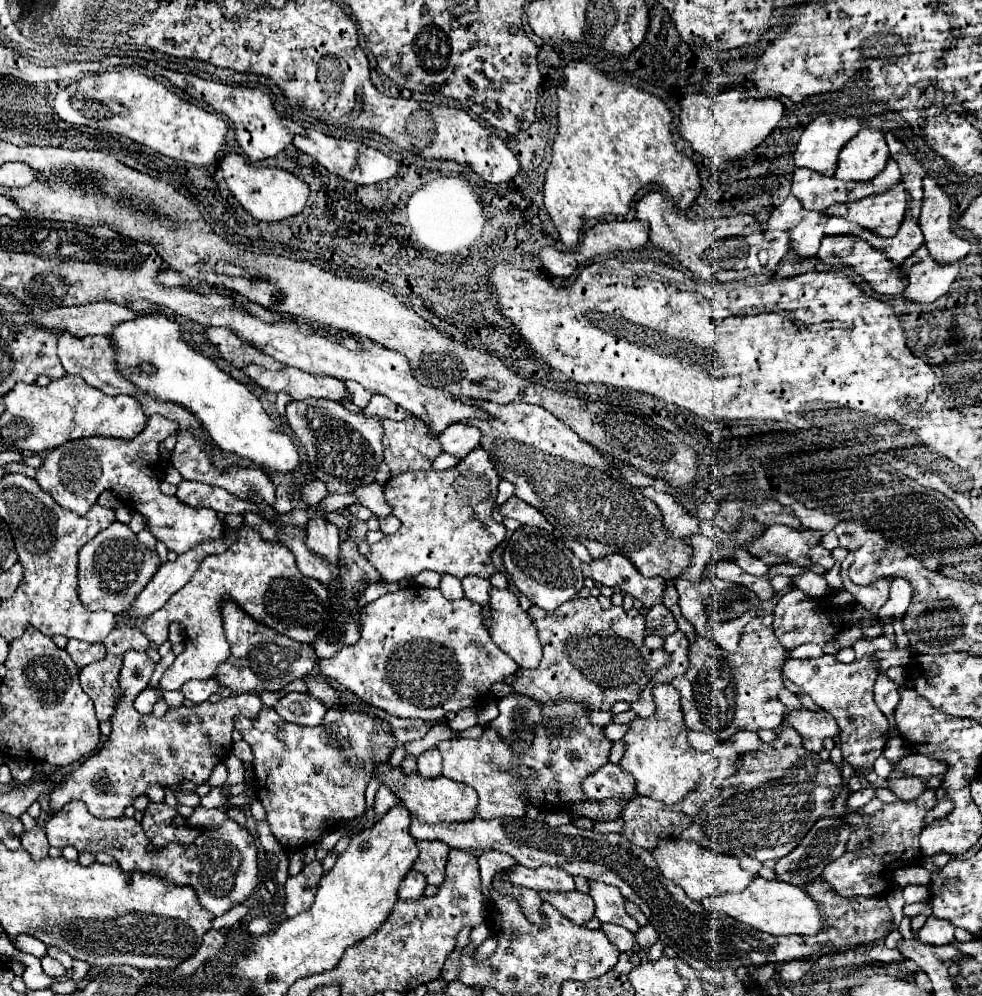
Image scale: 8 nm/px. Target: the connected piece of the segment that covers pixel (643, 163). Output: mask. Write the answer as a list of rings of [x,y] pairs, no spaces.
[[[569,62],[563,70],[563,86],[557,88],[557,136],[551,150],[551,162],[545,174],[543,202],[549,212],[561,242],[573,250],[579,242],[583,220],[607,214],[625,216],[633,196],[647,184],[657,184],[669,192],[673,200],[681,200],[681,210],[687,210],[699,196],[699,172],[695,164],[673,146],[671,136],[673,112],[653,94],[617,84],[609,76],[585,62]]]

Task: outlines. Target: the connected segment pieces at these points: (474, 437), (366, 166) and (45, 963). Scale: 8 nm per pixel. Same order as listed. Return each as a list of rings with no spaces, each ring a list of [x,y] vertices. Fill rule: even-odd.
[[[453,422],[439,436],[439,442],[443,452],[455,456],[457,460],[463,460],[473,448],[479,446],[479,438],[481,438],[479,428],[463,424],[463,422]]]
[[[307,130],[305,134],[297,134],[293,138],[293,146],[297,150],[305,152],[307,156],[315,158],[317,164],[323,166],[327,172],[331,172],[347,182],[353,182],[353,184],[377,184],[377,182],[389,180],[399,170],[399,164],[395,160],[391,160],[389,156],[381,154],[375,148],[369,148],[369,146],[365,146],[361,142],[353,142],[353,140],[337,140],[337,138],[325,136],[315,130]],[[391,168],[395,168],[395,172],[391,172]]]
[[[45,956],[41,960],[43,971],[52,977],[59,977],[66,974],[66,969],[55,959]]]

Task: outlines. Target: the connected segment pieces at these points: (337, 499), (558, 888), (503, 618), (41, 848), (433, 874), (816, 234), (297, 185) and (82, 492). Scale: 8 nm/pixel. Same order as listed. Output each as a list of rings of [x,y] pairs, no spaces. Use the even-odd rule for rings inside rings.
[[[329,494],[325,498],[325,502],[321,502],[321,508],[325,512],[337,512],[337,510],[347,508],[351,504],[355,504],[355,498],[351,494]]]
[[[521,864],[511,866],[509,872],[503,870],[503,876],[515,884],[525,886],[533,890],[553,890],[553,892],[571,892],[575,890],[573,876],[569,876],[565,870],[543,864],[541,868],[525,868]]]
[[[493,588],[491,592],[491,618],[489,618],[489,634],[493,642],[505,650],[521,668],[537,668],[541,662],[541,644],[537,638],[537,630],[527,612],[521,610],[517,594],[501,588]]]
[[[33,828],[33,830],[25,830],[21,834],[21,844],[23,848],[35,858],[35,860],[41,860],[47,856],[47,850],[49,850],[49,842],[45,838],[45,832],[43,828]]]
[[[433,840],[433,842],[417,842],[419,848],[419,856],[413,864],[415,870],[419,870],[427,884],[433,886],[441,886],[443,878],[445,878],[445,864],[447,864],[447,854],[449,854],[449,846],[445,842]]]
[[[789,196],[769,216],[763,231],[763,240],[772,241],[777,238],[778,230],[787,230],[791,250],[799,258],[813,258],[819,250],[821,238],[825,236],[825,220],[825,214],[805,210],[795,196]]]
[[[227,154],[221,162],[221,170],[225,174],[225,182],[233,198],[257,220],[261,222],[279,222],[303,212],[309,186],[281,168],[257,168],[251,166],[241,154]]]
[[[151,416],[147,428],[133,440],[85,438],[61,444],[61,448],[55,448],[47,454],[35,474],[35,480],[63,508],[77,514],[85,514],[97,502],[103,490],[112,490],[116,495],[119,494],[119,498],[127,498],[127,504],[133,502],[133,510],[147,518],[147,530],[157,540],[163,540],[169,550],[183,554],[197,542],[219,538],[223,524],[211,508],[185,506],[185,502],[175,500],[175,496],[165,496],[161,492],[163,468],[159,458],[159,442],[171,434],[177,434],[175,422],[163,416]]]

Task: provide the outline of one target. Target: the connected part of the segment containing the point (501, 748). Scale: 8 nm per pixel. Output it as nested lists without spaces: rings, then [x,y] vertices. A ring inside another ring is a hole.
[[[569,698],[549,706],[541,704],[541,712],[543,720],[535,724],[531,746],[523,754],[513,752],[513,748],[501,740],[495,728],[485,728],[479,740],[453,738],[437,744],[443,754],[443,776],[475,788],[479,796],[477,816],[525,818],[529,804],[547,804],[549,808],[541,808],[541,812],[569,812],[565,806],[589,802],[581,784],[589,774],[597,772],[609,762],[613,742],[605,736],[603,726],[589,722],[589,708]],[[519,766],[533,770],[535,778],[519,776]]]

